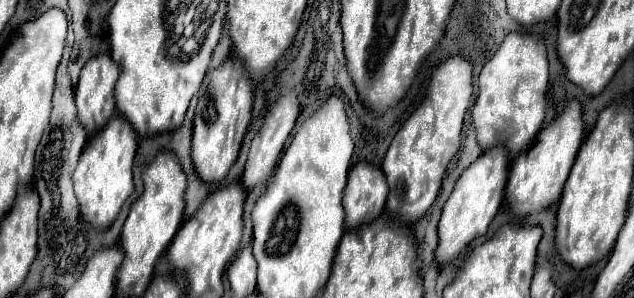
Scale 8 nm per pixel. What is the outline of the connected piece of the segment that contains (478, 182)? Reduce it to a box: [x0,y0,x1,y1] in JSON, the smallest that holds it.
[436,147,510,265]

